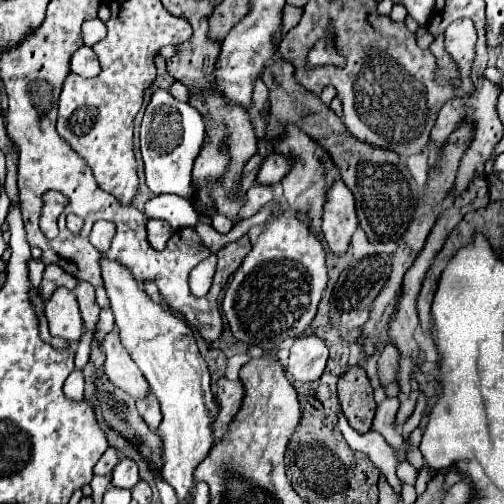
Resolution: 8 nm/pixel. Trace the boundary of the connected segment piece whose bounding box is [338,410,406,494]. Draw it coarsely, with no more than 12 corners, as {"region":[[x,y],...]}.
{"region":[[338,410],[338,430],[348,446],[380,464],[388,484],[400,494],[396,464],[406,446],[392,450],[380,432],[358,434]]}

